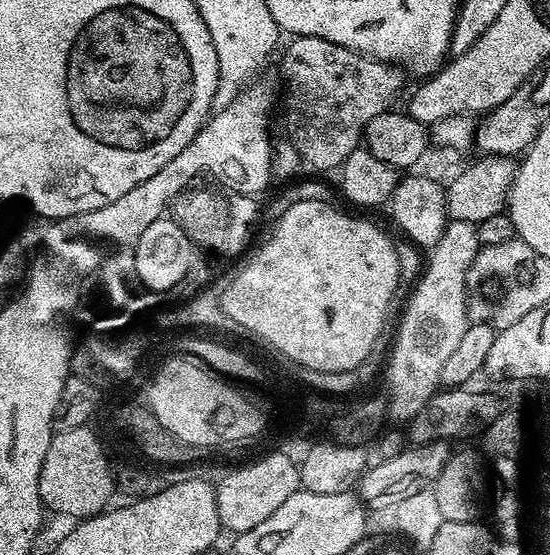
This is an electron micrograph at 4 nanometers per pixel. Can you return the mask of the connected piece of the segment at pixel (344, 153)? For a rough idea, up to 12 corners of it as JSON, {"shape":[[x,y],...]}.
{"shape":[[326,38],[289,39],[291,147],[335,173],[406,79]]}

